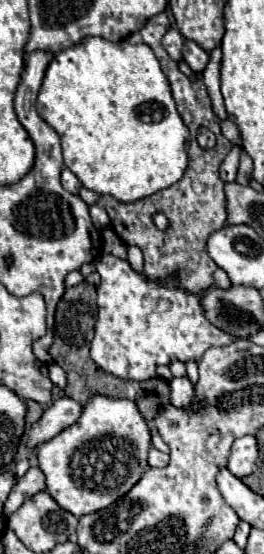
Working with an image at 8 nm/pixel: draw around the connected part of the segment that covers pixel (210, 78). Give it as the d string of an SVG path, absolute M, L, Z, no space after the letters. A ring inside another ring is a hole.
M216 47L210 52L210 62L208 62L208 66L206 66L206 70L204 70L202 76L204 76L204 84L206 84L208 94L210 94L210 98L212 98L213 111L216 112L216 116L218 116L220 120L226 120L228 114L226 114L223 96L220 90L219 72L221 60L222 50L220 47Z

